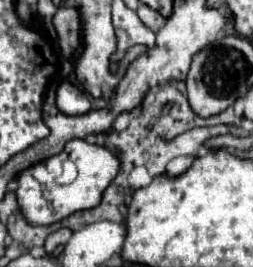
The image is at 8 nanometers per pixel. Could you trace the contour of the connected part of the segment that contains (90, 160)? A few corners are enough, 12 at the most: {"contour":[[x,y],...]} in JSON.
{"contour":[[70,140],[16,174],[28,224],[64,220],[100,202],[120,162]]}

